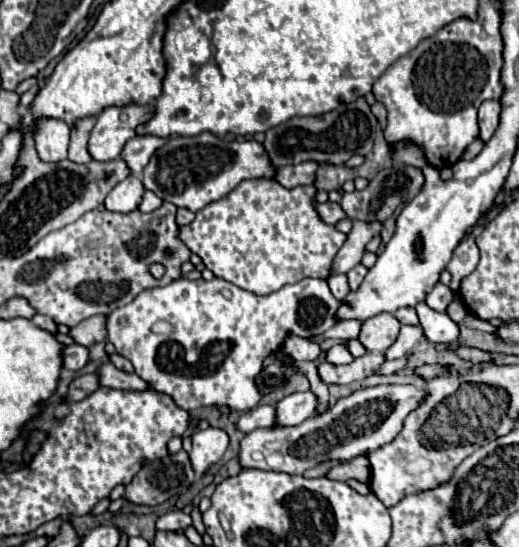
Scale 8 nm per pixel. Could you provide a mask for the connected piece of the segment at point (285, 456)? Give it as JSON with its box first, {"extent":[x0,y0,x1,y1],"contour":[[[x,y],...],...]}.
{"extent":[238,385,424,475],"contour":[[[378,385],[360,389],[350,397],[340,399],[326,413],[310,417],[296,427],[268,427],[248,433],[240,441],[238,461],[242,469],[302,475],[306,469],[328,459],[350,461],[358,455],[368,455],[396,437],[404,417],[420,405],[424,395],[424,389],[416,385]]]}

